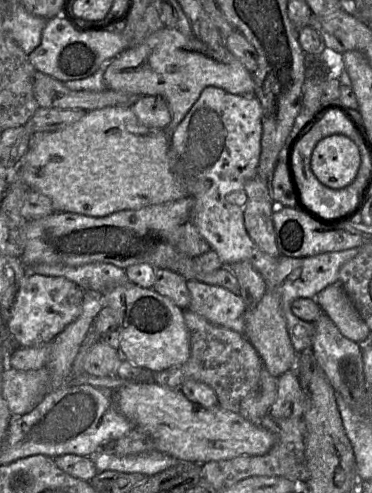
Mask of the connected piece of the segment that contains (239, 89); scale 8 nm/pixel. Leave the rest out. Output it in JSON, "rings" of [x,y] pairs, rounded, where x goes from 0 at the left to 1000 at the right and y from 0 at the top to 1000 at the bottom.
{"rings":[[[441,53],[379,89],[347,95],[282,132],[280,164],[288,181],[371,193],[427,193],[452,209],[462,241],[444,260],[460,276],[476,254],[559,174],[680,195],[685,168],[677,148],[605,93],[570,97],[519,73]]]}

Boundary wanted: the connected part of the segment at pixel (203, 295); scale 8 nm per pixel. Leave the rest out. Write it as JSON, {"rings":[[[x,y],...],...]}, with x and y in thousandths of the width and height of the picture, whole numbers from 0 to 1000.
{"rings":[[[505,566],[500,576],[513,598],[503,627],[570,657],[653,675],[661,623],[640,596],[532,568]]]}

